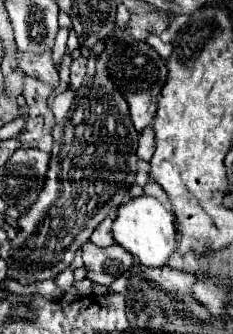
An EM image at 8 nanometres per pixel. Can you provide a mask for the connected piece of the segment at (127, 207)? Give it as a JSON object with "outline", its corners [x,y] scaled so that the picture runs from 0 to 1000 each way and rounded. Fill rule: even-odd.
{"outline":[[[648,587],[562,593],[511,617],[511,647],[485,665],[485,713],[545,754],[562,754],[614,796],[682,802],[682,796],[708,796],[717,778],[760,749],[751,653],[682,599]]]}

